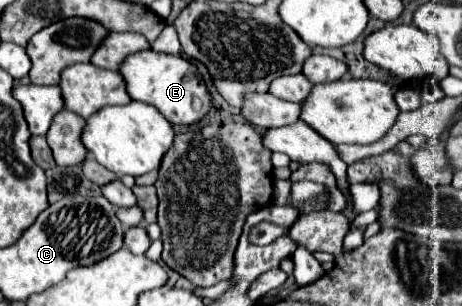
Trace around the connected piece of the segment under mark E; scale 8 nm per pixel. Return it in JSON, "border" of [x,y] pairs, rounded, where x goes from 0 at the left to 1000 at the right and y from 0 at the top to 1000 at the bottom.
{"border":[[[305,163],[275,183],[253,235],[271,255],[271,301],[284,327],[335,346],[370,405],[422,405],[457,353],[452,294],[426,248],[426,222],[392,183]]]}

